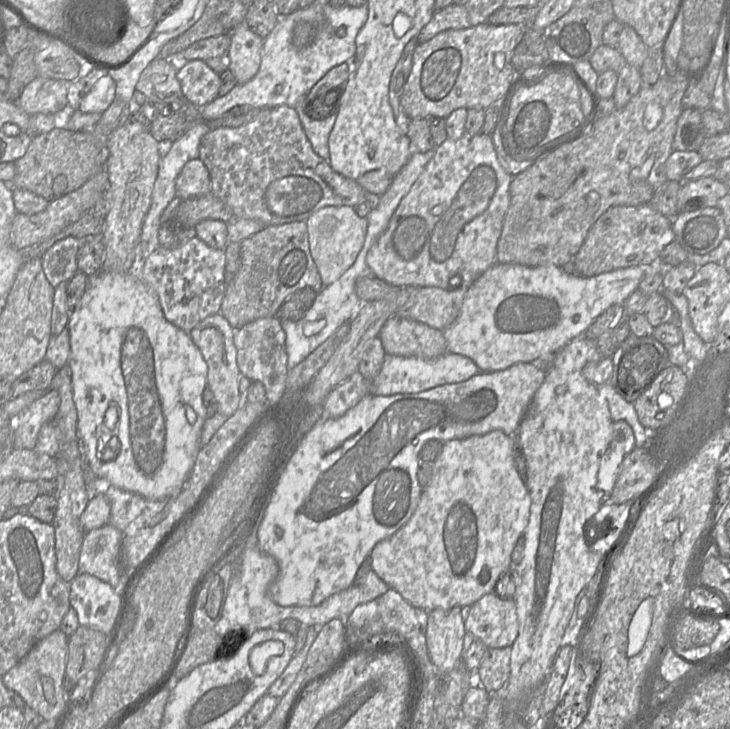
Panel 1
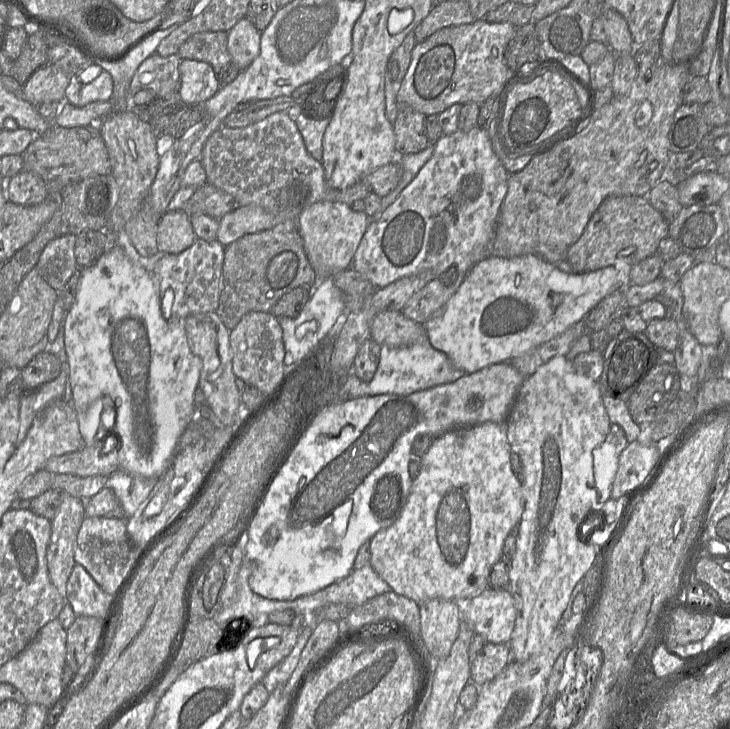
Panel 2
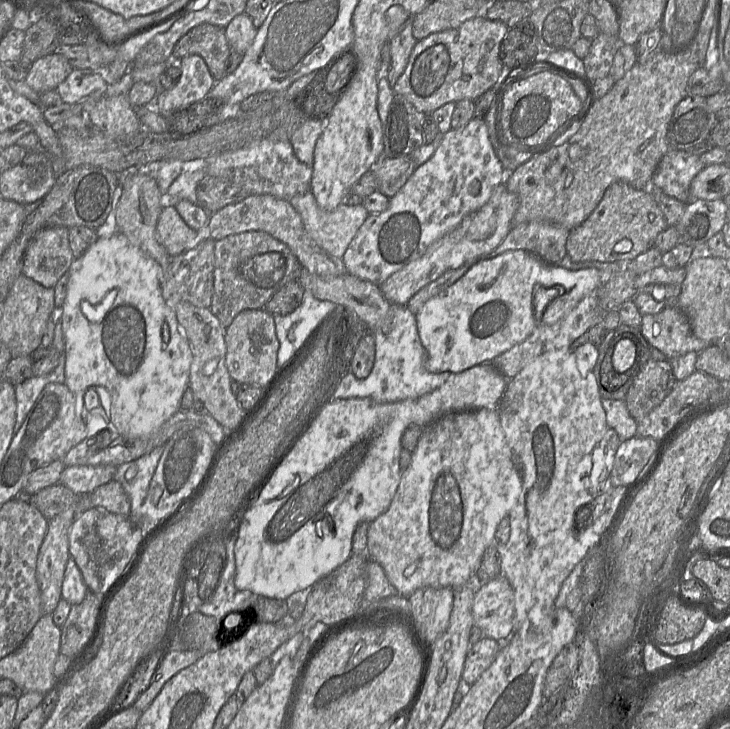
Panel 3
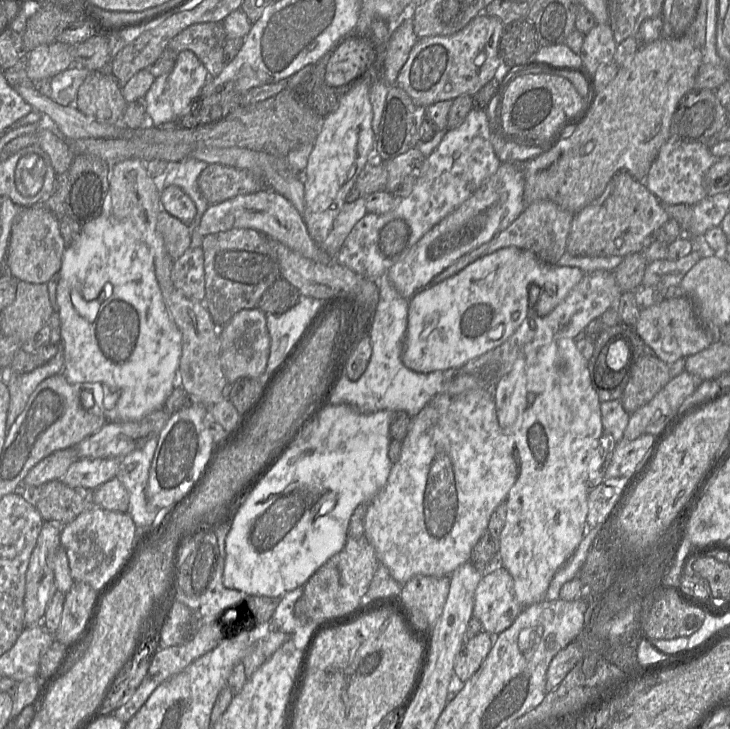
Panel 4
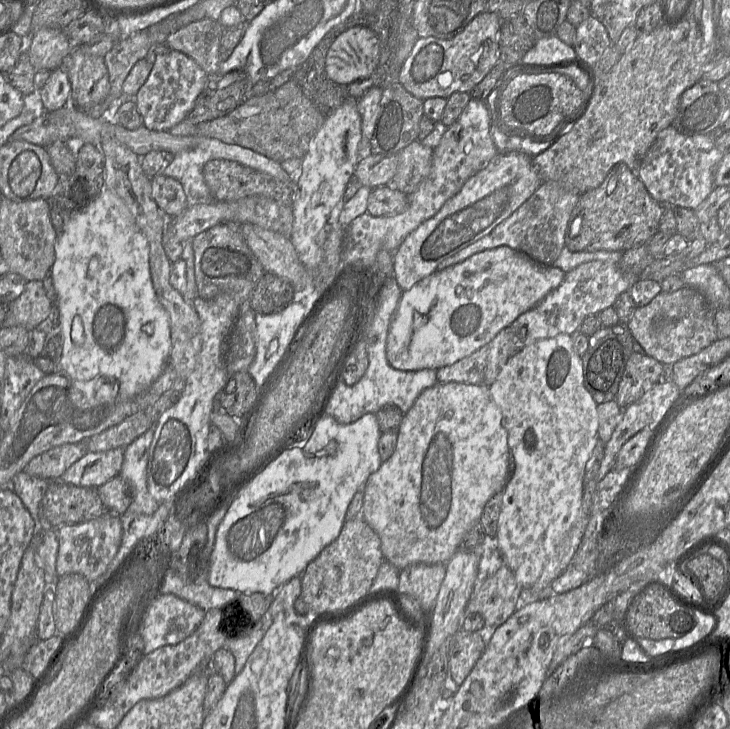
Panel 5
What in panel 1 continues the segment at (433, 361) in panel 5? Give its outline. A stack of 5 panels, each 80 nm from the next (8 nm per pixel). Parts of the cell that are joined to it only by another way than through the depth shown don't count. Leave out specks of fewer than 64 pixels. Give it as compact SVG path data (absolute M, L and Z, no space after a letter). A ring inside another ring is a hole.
M495 263L468 288L457 319L452 325L443 331L443 335L447 343L447 351L468 357L479 367L482 372L505 370L517 363L537 363L537 361L543 361L547 357L552 357L552 355L557 353L573 339L582 336L589 326L594 322L594 320L609 307L624 304L627 298L638 289L644 273L645 267L628 267L605 272L592 277L579 277L569 275L564 272L561 267L551 264L529 267L512 263Z

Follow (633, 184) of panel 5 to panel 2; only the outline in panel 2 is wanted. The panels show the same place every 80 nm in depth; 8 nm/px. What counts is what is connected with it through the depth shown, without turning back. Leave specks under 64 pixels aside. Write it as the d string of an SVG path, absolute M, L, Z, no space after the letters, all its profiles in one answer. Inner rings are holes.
M608 196L590 218L581 237L567 252L577 273L593 272L615 264L634 265L657 254L659 242L669 234L669 222L644 196Z

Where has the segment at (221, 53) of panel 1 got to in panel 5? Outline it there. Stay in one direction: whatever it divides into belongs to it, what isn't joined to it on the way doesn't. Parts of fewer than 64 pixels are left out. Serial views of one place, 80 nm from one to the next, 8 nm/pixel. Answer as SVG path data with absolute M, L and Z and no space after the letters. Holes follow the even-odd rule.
M202 19L171 33L166 43L192 58L208 75L220 68L219 46L224 27L218 20Z

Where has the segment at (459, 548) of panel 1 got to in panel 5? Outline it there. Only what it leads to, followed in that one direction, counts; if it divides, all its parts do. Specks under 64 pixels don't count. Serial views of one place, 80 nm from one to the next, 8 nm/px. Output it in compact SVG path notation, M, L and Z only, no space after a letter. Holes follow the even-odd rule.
M438 382L434 386L426 388L417 397L413 406L404 414L397 430L397 444L394 453L389 459L382 462L379 469L368 477L364 485L362 508L362 517L380 538L381 550L385 560L393 564L398 570L417 563L446 564L459 550L459 545L470 527L479 522L487 501L495 494L503 492L509 478L509 445L501 417L502 412L495 403L488 386L458 382Z

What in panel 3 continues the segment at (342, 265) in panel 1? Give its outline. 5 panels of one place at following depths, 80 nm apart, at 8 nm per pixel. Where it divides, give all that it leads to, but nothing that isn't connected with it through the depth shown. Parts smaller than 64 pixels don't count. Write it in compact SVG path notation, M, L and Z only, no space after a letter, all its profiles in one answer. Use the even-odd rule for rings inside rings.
M310 191L293 197L289 202L300 215L307 233L318 246L329 254L341 259L369 215L363 205L348 205L343 202L332 211L323 210L318 206Z

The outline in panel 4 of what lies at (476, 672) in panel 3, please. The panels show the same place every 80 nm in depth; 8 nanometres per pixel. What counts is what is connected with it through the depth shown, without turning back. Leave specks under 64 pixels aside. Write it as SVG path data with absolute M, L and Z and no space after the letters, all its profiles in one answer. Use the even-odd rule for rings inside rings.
M482 631L476 636L465 640L453 666L454 673L461 681L465 683L477 672L490 652L495 637Z

